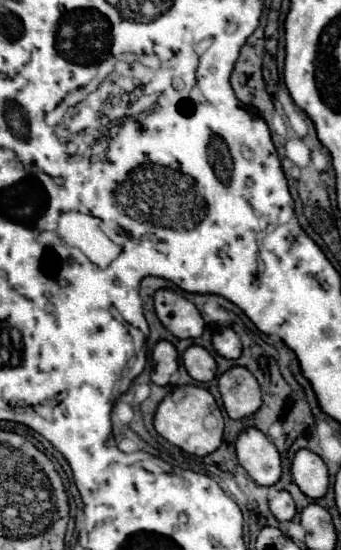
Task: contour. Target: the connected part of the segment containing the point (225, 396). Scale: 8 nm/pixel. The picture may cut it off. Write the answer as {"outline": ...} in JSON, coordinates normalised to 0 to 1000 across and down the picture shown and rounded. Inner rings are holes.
{"outline":[[[677,667],[660,675],[642,685],[642,715],[677,762],[730,758],[765,740],[760,696],[718,667]]]}

